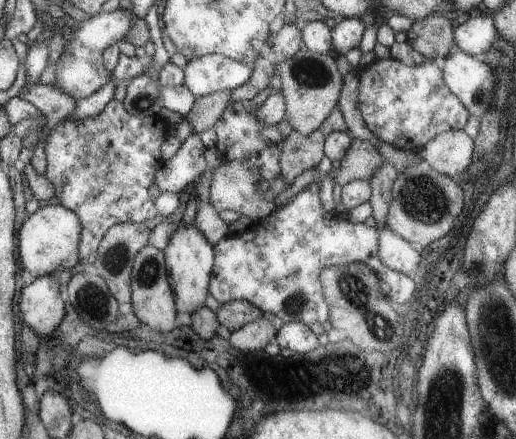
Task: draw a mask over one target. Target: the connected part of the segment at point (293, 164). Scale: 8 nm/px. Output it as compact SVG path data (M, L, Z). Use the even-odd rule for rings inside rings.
M319 128L307 135L296 130L283 141L283 152L279 157L279 176L284 185L290 186L294 178L308 168L315 168L322 158L323 131Z

